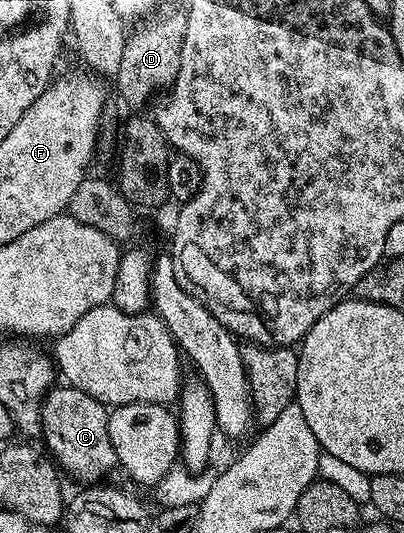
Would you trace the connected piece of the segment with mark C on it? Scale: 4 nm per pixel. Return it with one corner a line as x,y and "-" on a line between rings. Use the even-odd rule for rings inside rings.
63,383
48,389
41,406
41,434
43,433
44,439
47,440
46,452
66,476
68,473
75,481
99,483
106,473
116,472
119,460
113,451
113,442
109,439
108,412
108,406
93,399
93,395
85,395
85,391
77,391
69,384

